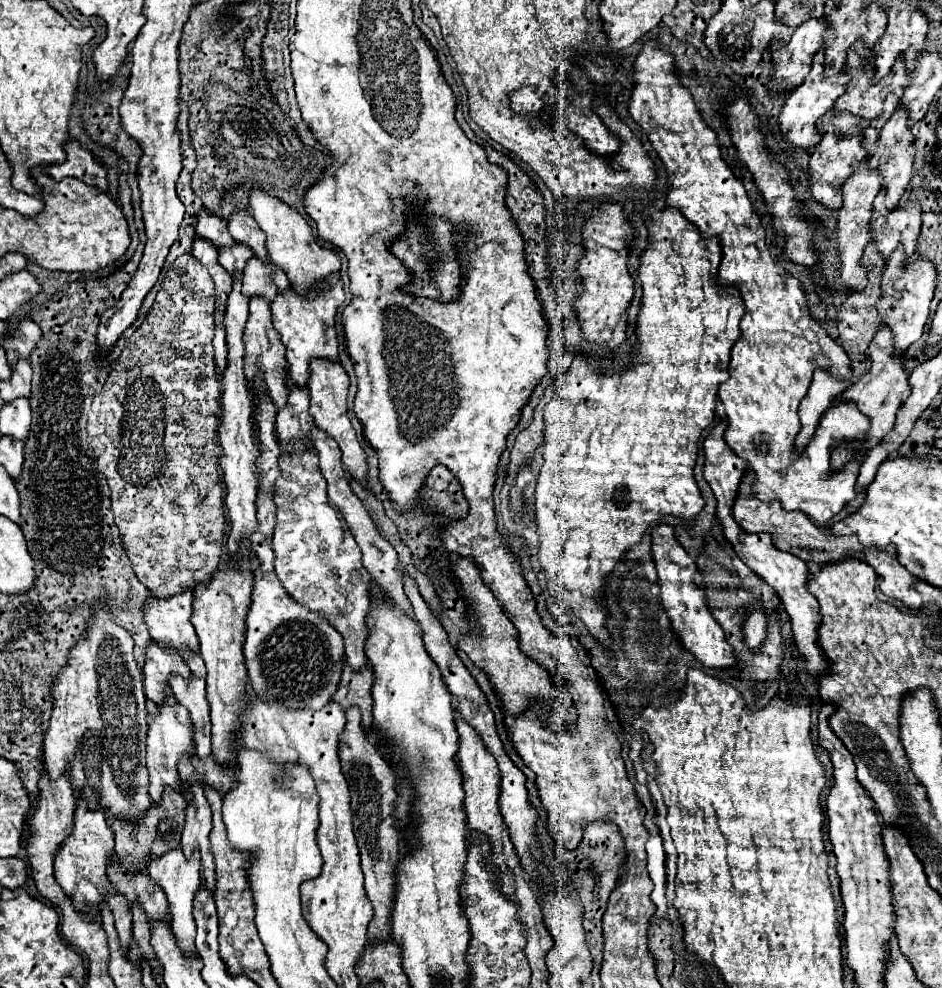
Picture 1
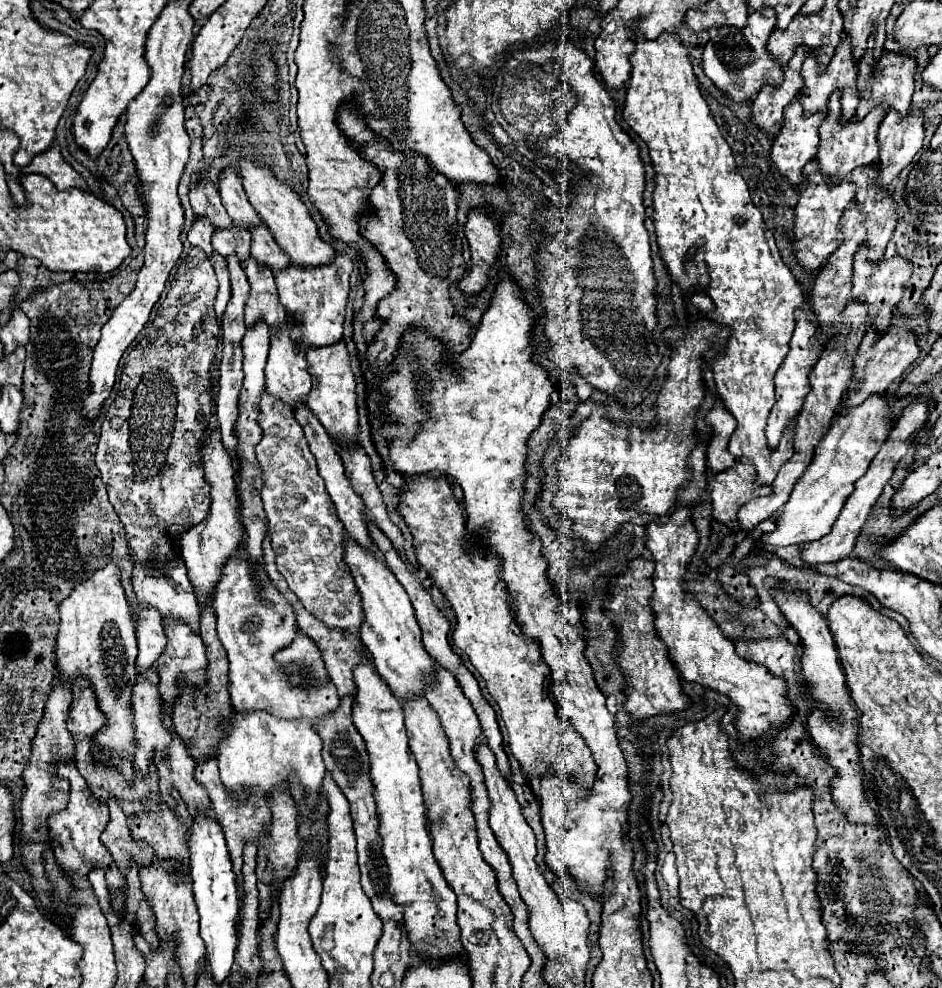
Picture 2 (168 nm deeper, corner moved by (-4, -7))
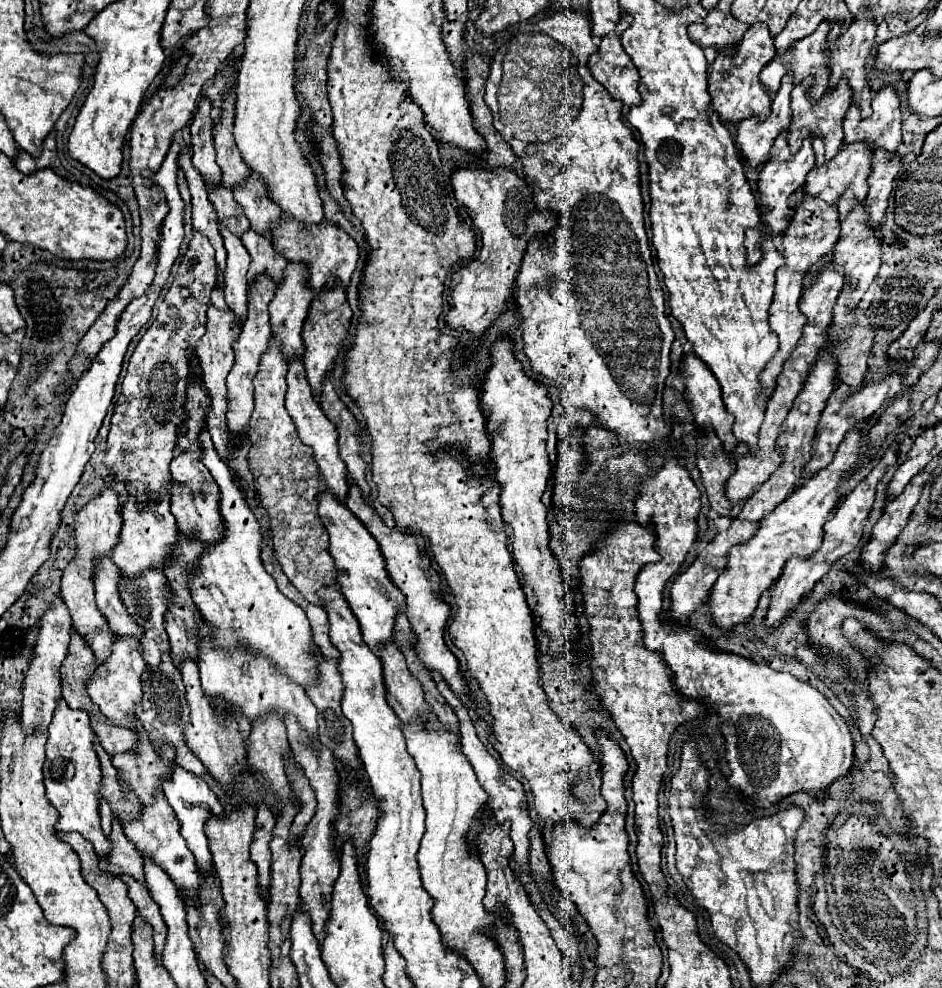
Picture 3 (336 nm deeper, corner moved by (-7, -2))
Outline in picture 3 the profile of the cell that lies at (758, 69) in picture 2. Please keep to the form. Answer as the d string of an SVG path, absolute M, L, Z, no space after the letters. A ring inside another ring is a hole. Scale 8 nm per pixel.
M766 23L750 25L750 29L744 33L744 37L736 43L732 55L726 55L726 53L716 55L716 59L710 67L708 93L712 97L712 109L718 115L722 115L720 117L722 121L738 123L750 115L758 115L760 119L768 117L768 113L772 109L772 97L760 81L760 71L774 55L776 55L774 39L772 39Z

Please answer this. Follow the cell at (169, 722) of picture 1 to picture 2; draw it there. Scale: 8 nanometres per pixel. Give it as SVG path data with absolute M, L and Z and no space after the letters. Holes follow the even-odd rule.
M149 668L145 672L137 674L137 682L133 684L133 698L131 698L131 706L133 706L133 722L135 722L135 742L137 742L137 750L133 754L133 764L137 766L137 770L147 776L149 774L149 762L153 760L155 750L167 750L169 742L171 742L171 734L165 730L163 722L161 722L161 696L157 692L157 670Z

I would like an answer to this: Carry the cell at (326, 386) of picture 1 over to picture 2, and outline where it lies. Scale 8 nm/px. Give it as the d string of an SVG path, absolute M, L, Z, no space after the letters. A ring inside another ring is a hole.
M341 340L335 346L325 346L317 350L307 350L307 370L311 374L311 392L307 398L309 410L325 426L327 434L341 446L351 446L357 440L357 396L355 396L355 376L349 364L349 352Z

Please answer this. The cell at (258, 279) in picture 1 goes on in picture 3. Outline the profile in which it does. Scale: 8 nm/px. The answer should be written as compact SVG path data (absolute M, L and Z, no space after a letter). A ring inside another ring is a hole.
M252 173L248 179L248 185L242 189L234 189L234 199L242 205L252 229L262 235L272 239L272 229L280 221L280 207L268 199L264 185L260 185L260 179Z

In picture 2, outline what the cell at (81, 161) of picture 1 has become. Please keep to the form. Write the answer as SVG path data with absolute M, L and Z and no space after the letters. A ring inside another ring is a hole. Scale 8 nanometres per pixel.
M51 144L45 152L37 154L29 166L21 168L21 172L23 174L33 174L33 172L43 174L57 186L57 190L65 190L65 188L87 190L85 180L61 158L57 144Z

